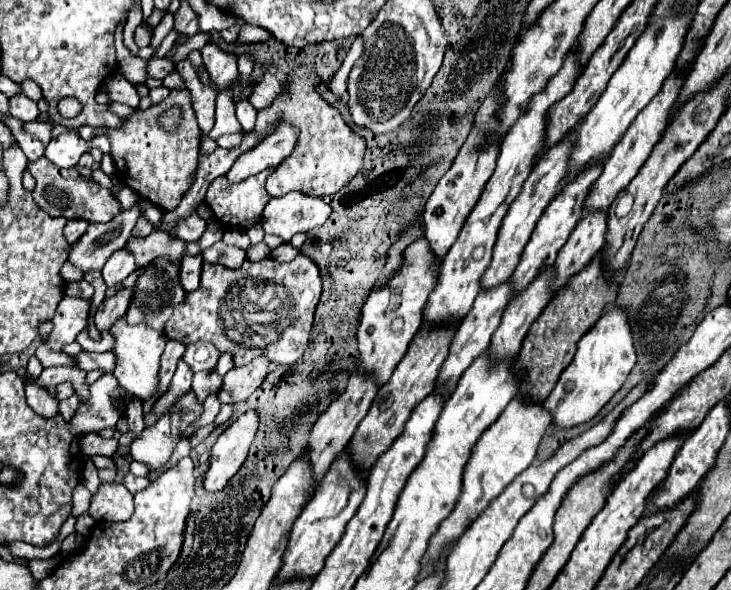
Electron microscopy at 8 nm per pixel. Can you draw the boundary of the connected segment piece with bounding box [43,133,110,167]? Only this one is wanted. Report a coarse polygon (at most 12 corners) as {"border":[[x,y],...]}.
{"border":[[63,133],[45,147],[45,157],[57,167],[75,167],[91,148],[109,154],[105,136],[83,141]]}

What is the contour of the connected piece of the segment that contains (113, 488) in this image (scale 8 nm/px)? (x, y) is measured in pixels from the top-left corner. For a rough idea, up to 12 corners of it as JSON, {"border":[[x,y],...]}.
{"border":[[103,483],[91,499],[93,521],[127,521],[133,495]]}

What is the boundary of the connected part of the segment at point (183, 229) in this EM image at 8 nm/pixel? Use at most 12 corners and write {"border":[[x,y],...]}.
{"border":[[191,213],[179,221],[173,235],[181,241],[199,241],[207,223]]}

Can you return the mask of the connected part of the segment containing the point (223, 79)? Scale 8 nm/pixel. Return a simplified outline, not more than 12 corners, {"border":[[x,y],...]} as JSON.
{"border":[[219,47],[201,49],[213,89],[229,89],[239,75],[237,57]]}

